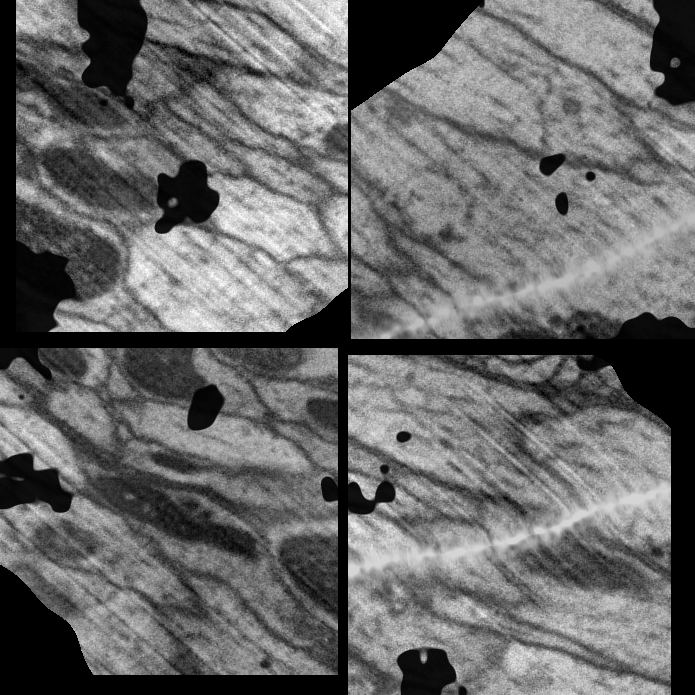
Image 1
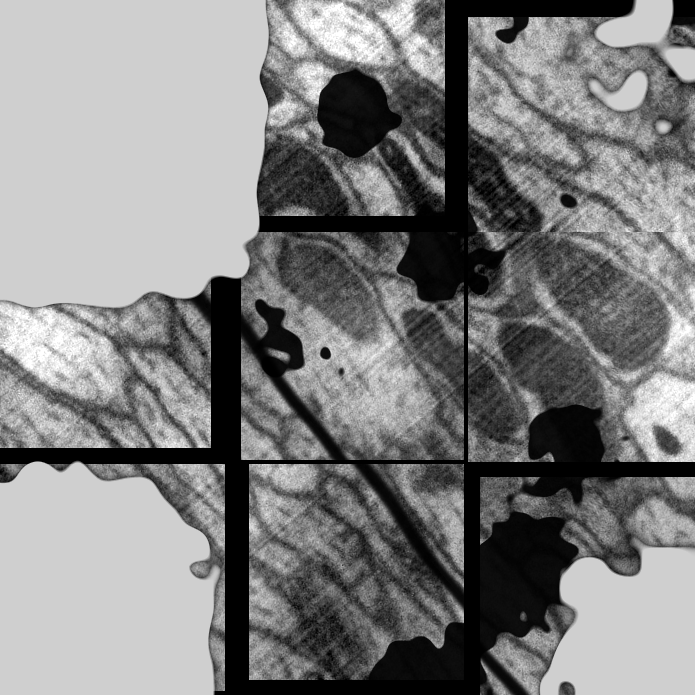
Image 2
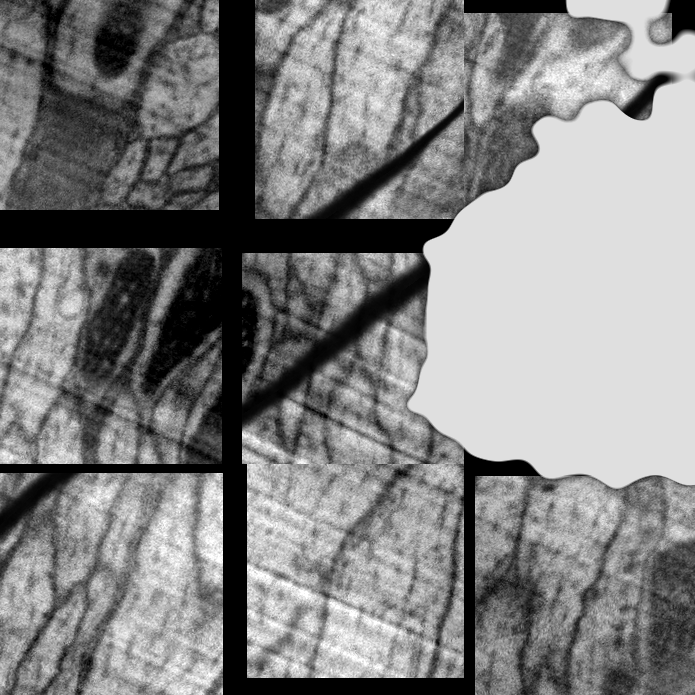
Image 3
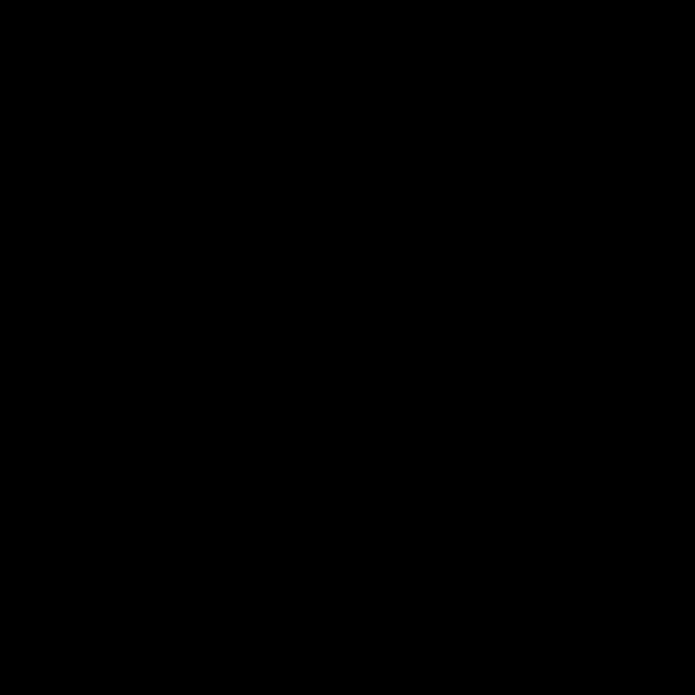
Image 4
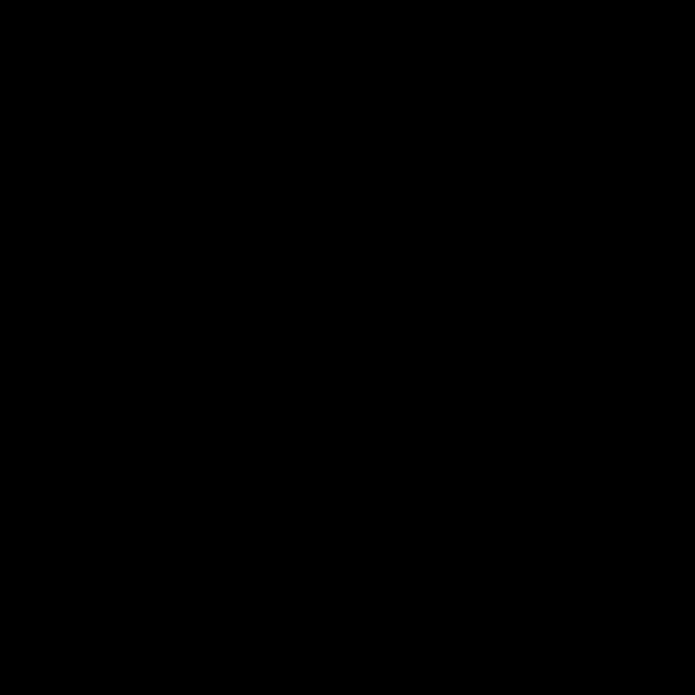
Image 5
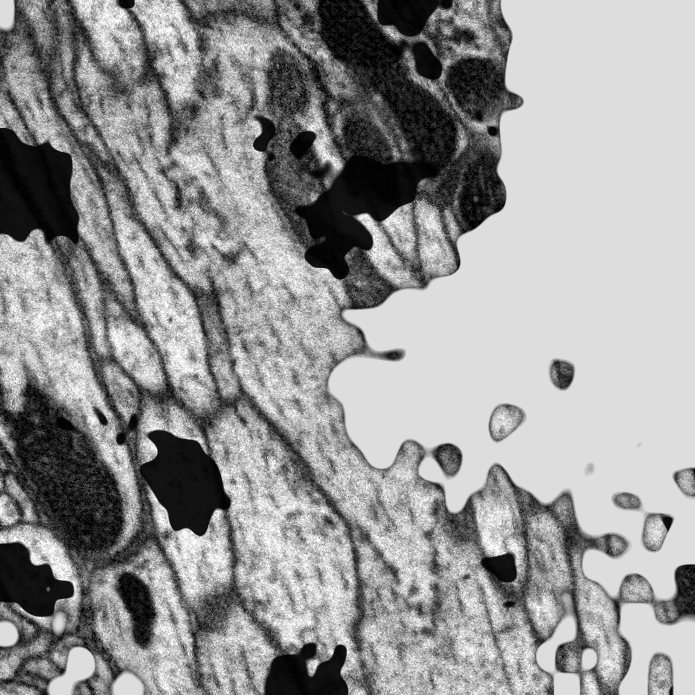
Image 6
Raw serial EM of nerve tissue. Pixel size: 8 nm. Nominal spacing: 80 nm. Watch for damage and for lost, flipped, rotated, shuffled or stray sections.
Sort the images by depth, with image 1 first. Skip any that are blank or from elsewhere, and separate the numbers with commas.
1, 2, 3, 6

